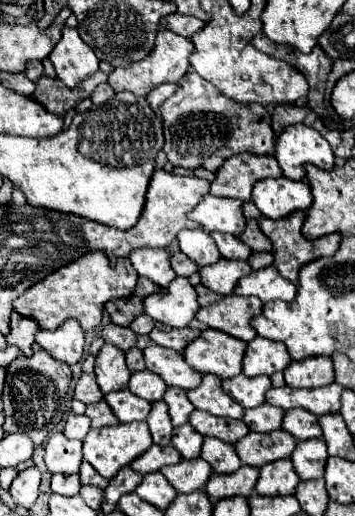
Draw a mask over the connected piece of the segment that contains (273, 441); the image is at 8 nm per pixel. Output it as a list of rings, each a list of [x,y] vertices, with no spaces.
[[[282,429],[274,433],[252,433],[250,431],[234,447],[244,465],[262,467],[278,459],[288,459],[296,447],[296,439],[290,437],[290,433]]]

